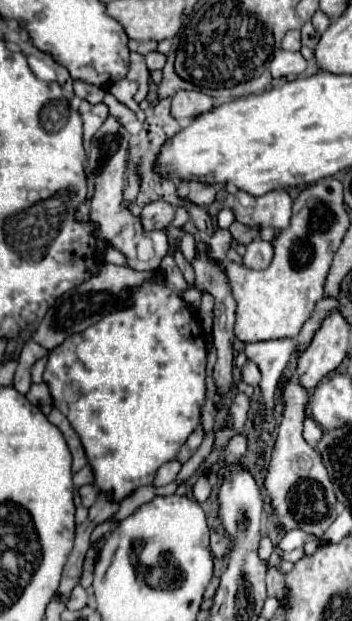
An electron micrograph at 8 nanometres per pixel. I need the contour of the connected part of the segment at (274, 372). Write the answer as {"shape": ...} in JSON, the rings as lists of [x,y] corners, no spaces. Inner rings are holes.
{"shape":[[[269,340],[269,342],[255,342],[245,346],[245,354],[251,362],[259,366],[261,372],[261,396],[259,396],[259,410],[255,418],[255,432],[257,440],[267,442],[271,434],[267,432],[267,412],[273,412],[275,402],[275,388],[277,382],[289,362],[291,352],[295,350],[293,340]]]}

